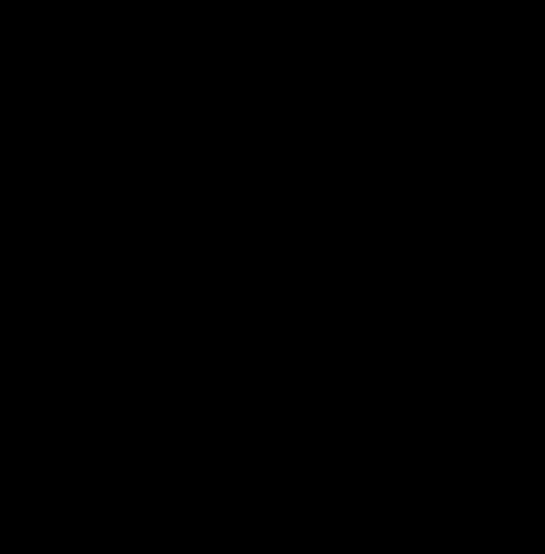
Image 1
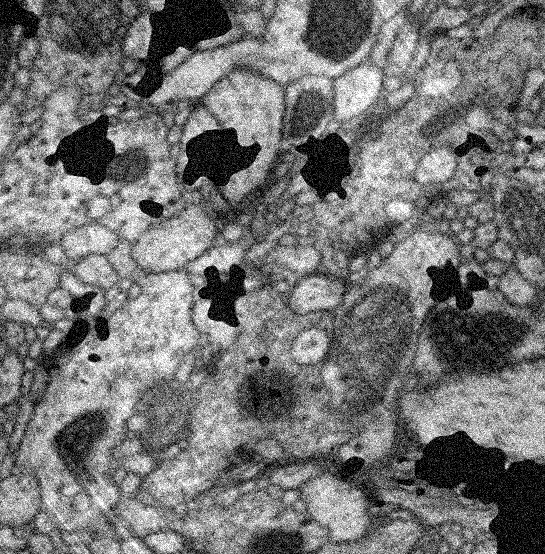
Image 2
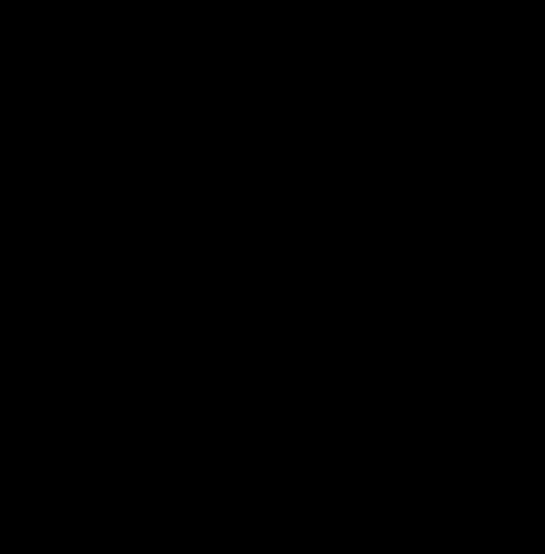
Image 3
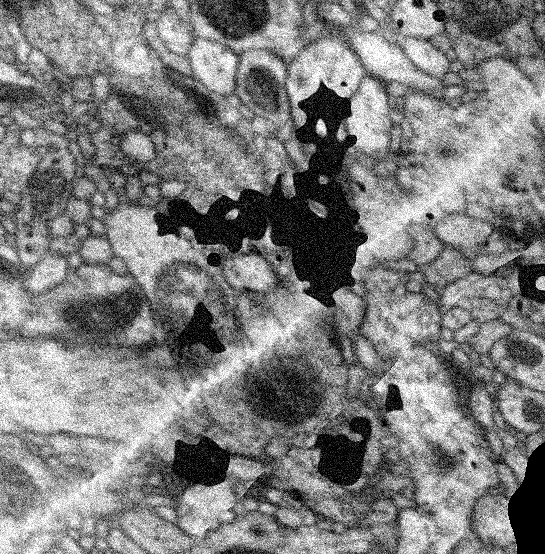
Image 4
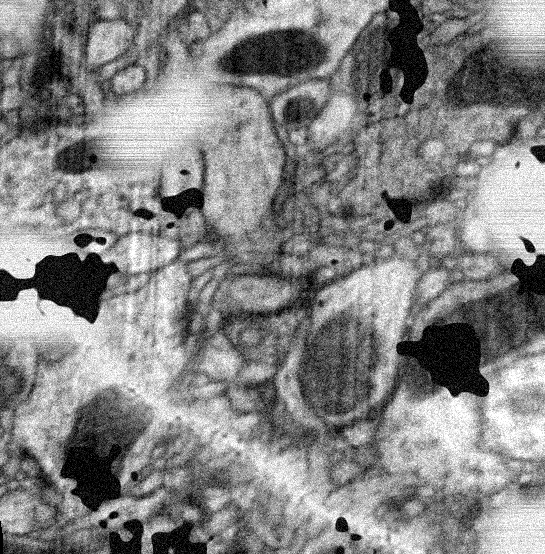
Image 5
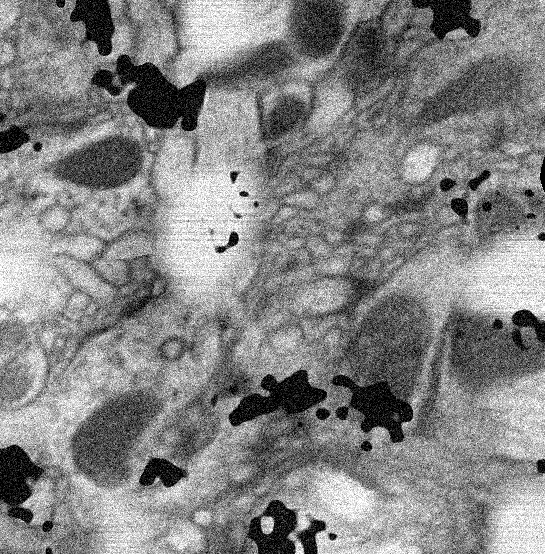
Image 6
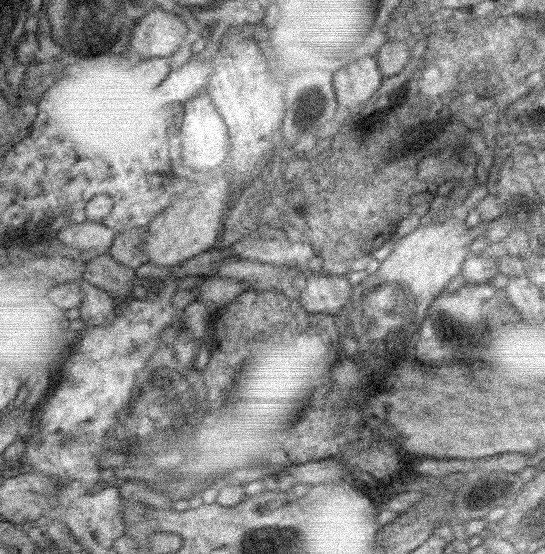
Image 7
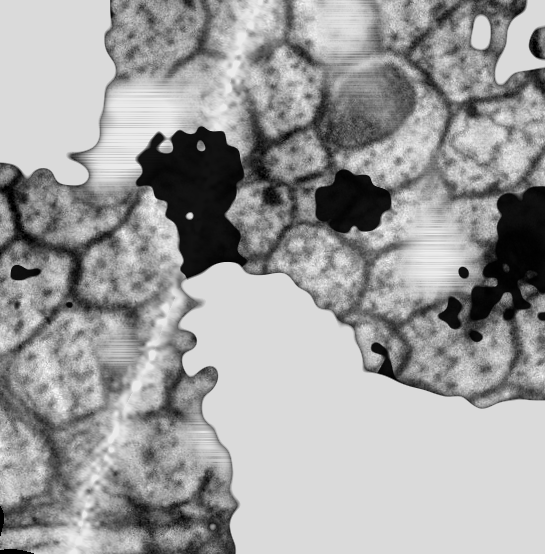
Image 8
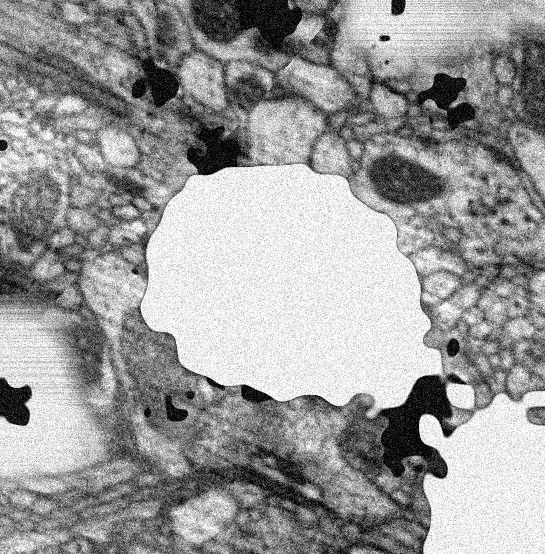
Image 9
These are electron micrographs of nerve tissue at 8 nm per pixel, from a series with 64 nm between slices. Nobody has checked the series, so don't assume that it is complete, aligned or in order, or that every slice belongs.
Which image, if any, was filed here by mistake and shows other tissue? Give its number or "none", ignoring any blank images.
8

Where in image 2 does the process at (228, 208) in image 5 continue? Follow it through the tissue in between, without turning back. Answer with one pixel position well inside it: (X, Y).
(251, 107)

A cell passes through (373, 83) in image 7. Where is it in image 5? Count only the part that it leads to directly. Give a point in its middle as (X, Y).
(337, 119)

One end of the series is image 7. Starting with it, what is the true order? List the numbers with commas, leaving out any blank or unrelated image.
7, 4, 2, 9, 6, 5

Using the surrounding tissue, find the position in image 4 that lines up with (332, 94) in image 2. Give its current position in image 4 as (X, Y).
(238, 73)

